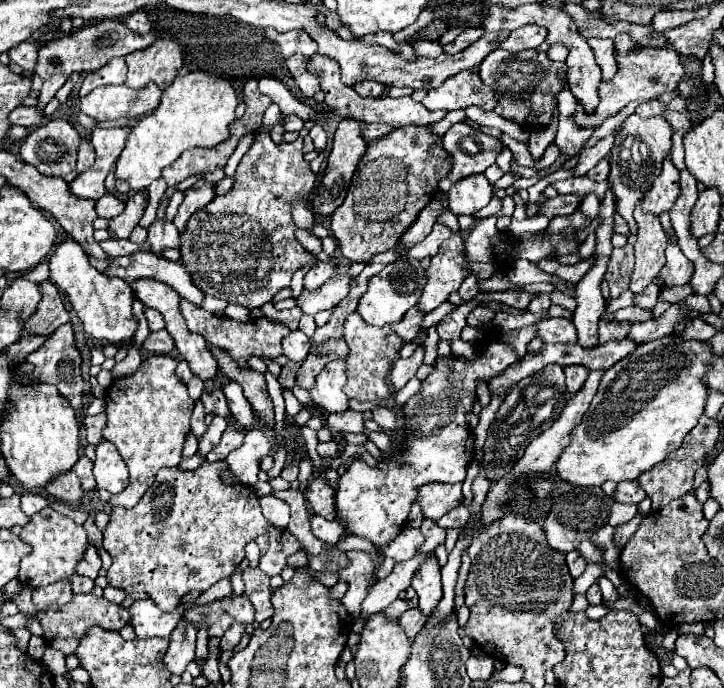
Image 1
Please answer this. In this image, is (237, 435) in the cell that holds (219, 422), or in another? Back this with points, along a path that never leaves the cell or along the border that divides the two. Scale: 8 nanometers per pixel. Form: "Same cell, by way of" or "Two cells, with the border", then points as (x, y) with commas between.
Two cells, with the border (205, 458), (208, 456), (208, 453), (210, 453), (210, 451), (216, 445), (218, 445), (229, 423)

